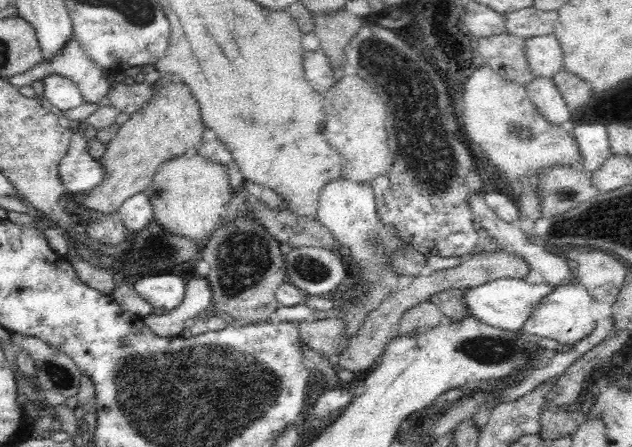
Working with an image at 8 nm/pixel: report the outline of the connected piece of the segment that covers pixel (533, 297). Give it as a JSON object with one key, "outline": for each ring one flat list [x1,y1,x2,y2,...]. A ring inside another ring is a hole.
{"outline":[[500,278,476,287,463,289,463,303,467,307,468,316,477,318,480,322,510,332,519,331,537,308,537,304,555,290,549,283,529,284,525,279]]}

